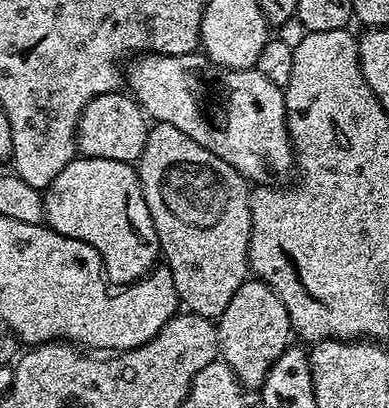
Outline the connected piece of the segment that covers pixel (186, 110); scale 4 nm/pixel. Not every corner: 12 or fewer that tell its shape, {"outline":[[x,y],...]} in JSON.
{"outline":[[198,51],[139,54],[125,84],[252,185],[295,154],[283,89]]}

